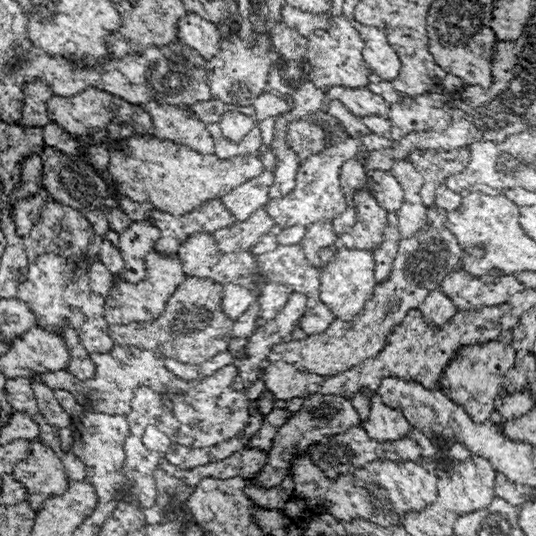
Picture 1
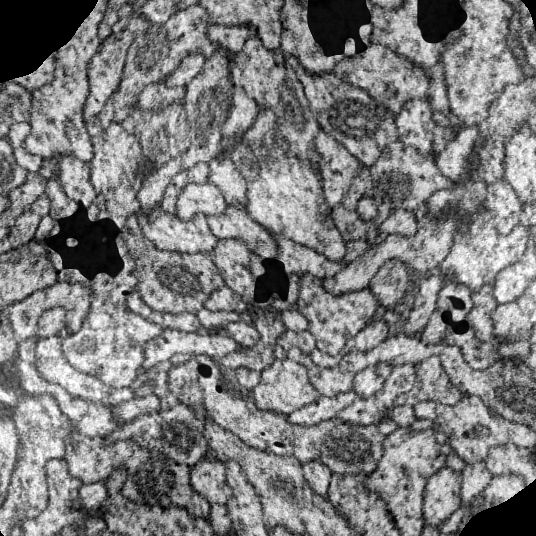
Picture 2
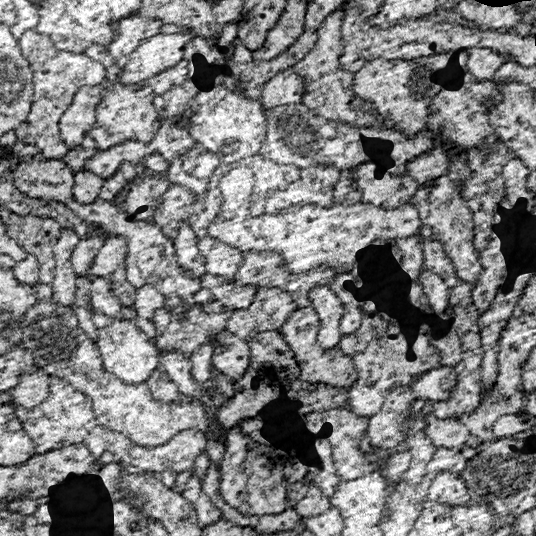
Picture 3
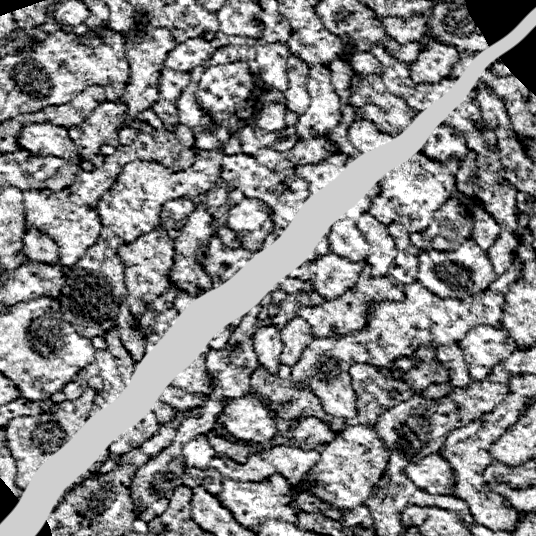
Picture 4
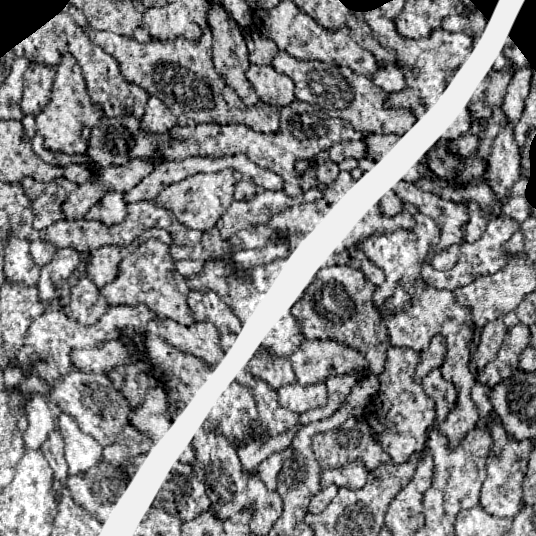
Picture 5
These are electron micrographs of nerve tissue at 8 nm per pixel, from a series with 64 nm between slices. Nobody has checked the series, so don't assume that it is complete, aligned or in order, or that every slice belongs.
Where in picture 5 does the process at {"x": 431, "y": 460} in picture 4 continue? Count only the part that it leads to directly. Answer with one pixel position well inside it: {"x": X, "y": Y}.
{"x": 82, "y": 452}

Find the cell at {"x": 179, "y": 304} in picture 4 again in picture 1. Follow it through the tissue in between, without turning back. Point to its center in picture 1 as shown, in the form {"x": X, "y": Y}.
{"x": 319, "y": 233}

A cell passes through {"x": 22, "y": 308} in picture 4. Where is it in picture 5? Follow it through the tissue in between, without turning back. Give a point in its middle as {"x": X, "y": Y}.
{"x": 66, "y": 120}

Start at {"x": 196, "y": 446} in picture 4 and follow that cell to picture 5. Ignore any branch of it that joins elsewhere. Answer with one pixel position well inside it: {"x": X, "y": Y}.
{"x": 42, "y": 249}

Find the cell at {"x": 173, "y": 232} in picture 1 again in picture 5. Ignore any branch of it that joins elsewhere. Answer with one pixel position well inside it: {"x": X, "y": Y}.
{"x": 275, "y": 370}

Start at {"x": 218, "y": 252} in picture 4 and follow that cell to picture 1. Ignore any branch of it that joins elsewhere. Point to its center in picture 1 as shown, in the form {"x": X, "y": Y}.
{"x": 287, "y": 265}

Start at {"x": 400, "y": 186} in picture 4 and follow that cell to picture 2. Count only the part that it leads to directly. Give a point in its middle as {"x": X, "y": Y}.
{"x": 119, "y": 166}

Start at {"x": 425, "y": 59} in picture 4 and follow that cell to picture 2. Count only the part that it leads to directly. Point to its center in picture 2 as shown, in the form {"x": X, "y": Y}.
{"x": 74, "y": 179}

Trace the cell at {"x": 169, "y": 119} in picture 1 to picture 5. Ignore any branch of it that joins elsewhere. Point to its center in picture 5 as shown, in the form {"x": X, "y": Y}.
{"x": 154, "y": 420}

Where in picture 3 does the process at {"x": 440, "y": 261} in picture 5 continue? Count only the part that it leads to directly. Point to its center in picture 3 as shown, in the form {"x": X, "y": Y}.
{"x": 314, "y": 503}

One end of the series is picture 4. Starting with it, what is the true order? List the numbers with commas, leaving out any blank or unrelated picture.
4, 3, 1, 2, 5

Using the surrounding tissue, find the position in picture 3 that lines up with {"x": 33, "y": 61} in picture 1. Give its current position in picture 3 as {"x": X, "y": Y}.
{"x": 427, "y": 145}

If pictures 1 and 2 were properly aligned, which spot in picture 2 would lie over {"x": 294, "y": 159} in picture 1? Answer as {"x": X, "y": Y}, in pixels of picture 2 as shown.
{"x": 360, "y": 284}

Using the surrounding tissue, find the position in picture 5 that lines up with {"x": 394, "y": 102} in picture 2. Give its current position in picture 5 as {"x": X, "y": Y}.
{"x": 103, "y": 482}

